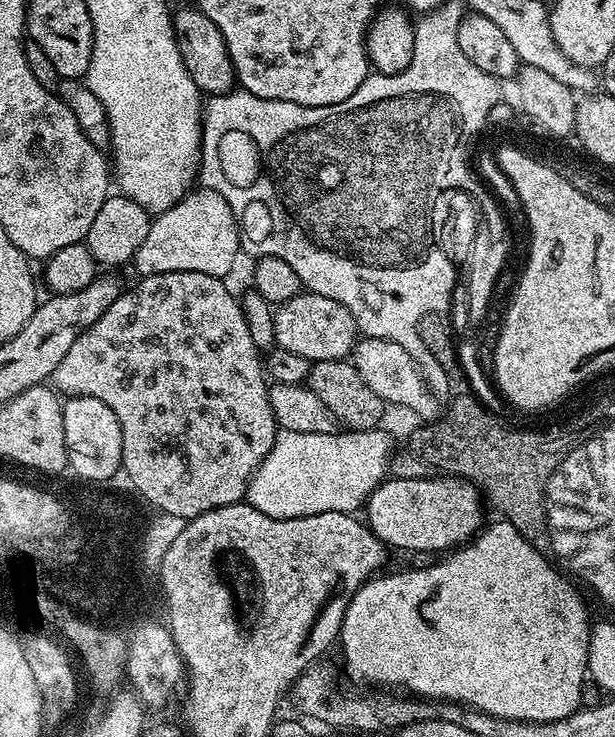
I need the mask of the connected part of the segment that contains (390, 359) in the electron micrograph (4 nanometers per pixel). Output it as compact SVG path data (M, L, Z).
M361 337L350 357L355 369L362 374L370 390L387 404L398 404L412 410L423 423L431 423L440 418L442 406L439 399L428 389L420 370L412 356L396 342L386 339Z

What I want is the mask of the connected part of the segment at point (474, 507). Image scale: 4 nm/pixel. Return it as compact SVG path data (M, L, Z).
M441 475L440 480L433 478L406 478L397 480L385 479L369 494L366 501L366 523L380 541L389 549L401 548L404 552L436 552L444 554L468 543L481 531L480 504L482 497L480 491L468 480L461 480L459 476Z

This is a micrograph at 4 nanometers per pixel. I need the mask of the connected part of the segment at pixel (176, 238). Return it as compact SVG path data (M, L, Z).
M196 186L174 206L170 206L170 210L159 213L153 219L150 230L146 230L146 238L142 241L142 246L138 246L136 257L130 261L130 264L131 267L136 267L137 277L140 278L167 272L197 272L224 278L235 266L239 256L242 256L240 227L234 218L234 210L230 210L230 202L226 202L226 198L222 198L222 194L214 190Z

